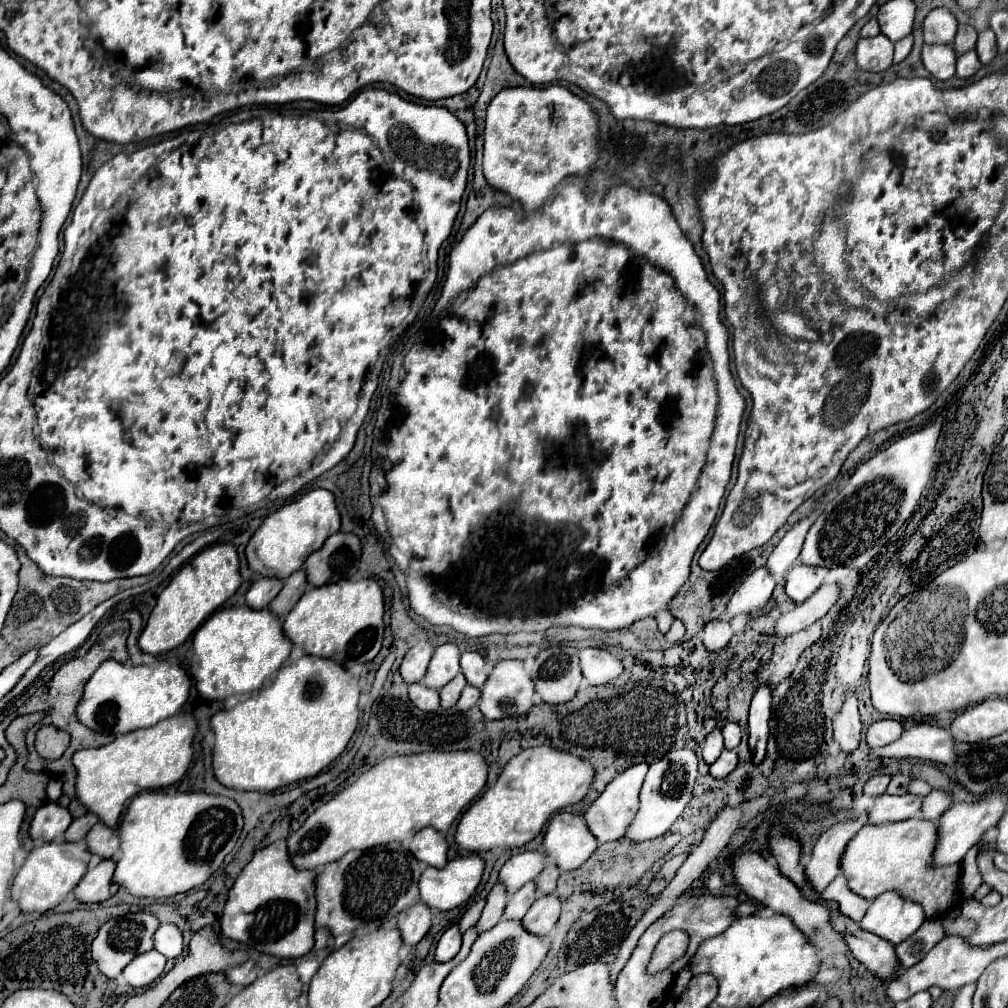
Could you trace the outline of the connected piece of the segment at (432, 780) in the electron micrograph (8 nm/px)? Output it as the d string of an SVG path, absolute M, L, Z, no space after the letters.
M473 751L387 757L307 817L287 839L289 859L297 869L321 869L353 849L371 849L389 841L411 839L423 827L445 833L457 815L479 795L485 781L487 765Z

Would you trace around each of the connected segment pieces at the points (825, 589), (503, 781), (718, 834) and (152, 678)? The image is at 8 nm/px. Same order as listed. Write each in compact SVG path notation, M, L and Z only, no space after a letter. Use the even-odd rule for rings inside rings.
M829 583L829 585L819 587L805 603L797 605L797 609L783 615L777 621L775 631L779 635L791 635L795 631L801 631L801 629L809 627L811 623L821 619L837 603L839 595L841 595L841 587L837 583Z
M533 747L515 755L497 781L461 815L455 831L455 843L469 853L493 851L497 847L517 849L535 839L547 819L577 801L581 801L593 779L593 767L559 749Z
M729 805L729 807L725 807L719 815L717 815L717 819L711 823L711 827L707 829L707 833L705 833L705 837L703 837L703 841L689 853L689 857L685 859L685 863L681 865L681 869L677 871L677 875L675 875L675 879L667 885L667 889L659 895L659 899L653 903L653 907L649 907L649 911L641 917L641 921L637 923L637 927L633 927L631 929L631 933L627 935L627 939L623 941L623 945L621 945L621 949L619 949L619 955L617 955L617 959L615 959L615 963L613 963L613 969L611 969L611 979L613 979L613 983L615 983L615 979L617 979L617 975L619 975L619 971L623 969L623 965L627 963L627 959L629 959L629 955L631 955L631 951L635 949L635 945L637 945L637 941L639 941L639 937L643 935L643 931L649 927L649 923L653 923L663 911L667 911L671 905L675 905L675 901L683 895L683 891L707 869L707 865L721 853L721 849L727 845L727 841L729 841L729 837L733 835L733 831L739 827L739 819L741 819L741 809L739 809L739 805Z
M109 659L87 681L83 697L77 705L77 719L101 735L123 735L147 729L161 719L173 717L187 701L189 689L191 679L179 665L159 661L157 665L135 667Z

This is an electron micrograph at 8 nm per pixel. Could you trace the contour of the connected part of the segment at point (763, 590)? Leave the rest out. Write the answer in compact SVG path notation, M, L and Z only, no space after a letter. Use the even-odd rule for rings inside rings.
M763 567L757 569L739 585L739 589L729 599L729 605L725 609L727 617L733 619L737 615L747 615L747 617L761 615L761 609L771 599L773 587L775 587L775 579L767 573L767 569Z

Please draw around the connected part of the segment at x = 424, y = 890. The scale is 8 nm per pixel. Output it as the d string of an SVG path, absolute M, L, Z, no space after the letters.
M457 857L443 869L427 867L419 879L421 901L433 911L451 911L463 905L477 889L483 875L483 859Z

